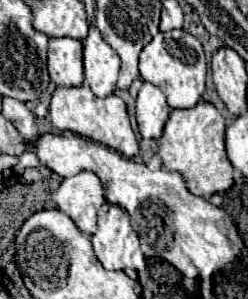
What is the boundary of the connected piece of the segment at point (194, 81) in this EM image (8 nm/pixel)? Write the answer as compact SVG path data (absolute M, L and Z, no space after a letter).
M182 29L160 31L140 53L142 79L160 87L168 97L168 105L172 109L190 109L202 99L206 71L208 67L206 67L206 55L202 43L194 35Z

